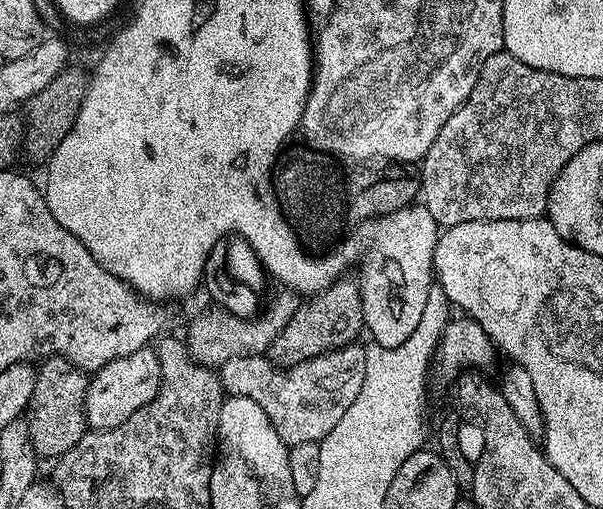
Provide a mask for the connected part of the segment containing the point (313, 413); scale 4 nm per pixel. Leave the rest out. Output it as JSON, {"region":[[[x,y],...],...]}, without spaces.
{"region":[[[355,342],[343,348],[325,352],[291,368],[279,368],[265,355],[232,358],[220,369],[222,387],[229,395],[252,398],[252,402],[256,402],[256,406],[260,406],[260,410],[268,414],[268,422],[276,426],[276,434],[280,434],[280,438],[287,446],[300,442],[318,444],[326,437],[328,430],[332,430],[332,426],[336,426],[336,422],[344,418],[344,410],[348,410],[348,406],[356,402],[356,394],[360,394],[360,386],[364,386],[366,348],[360,345],[361,343]]]}

